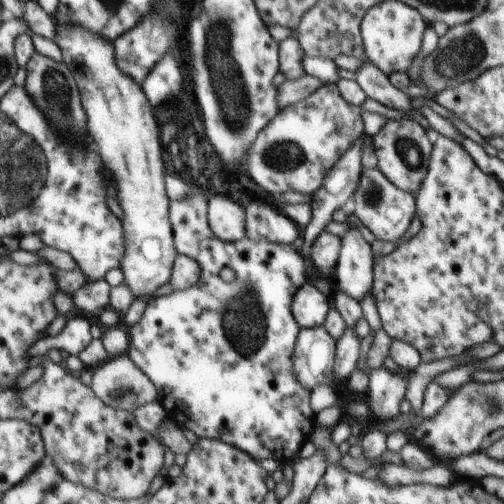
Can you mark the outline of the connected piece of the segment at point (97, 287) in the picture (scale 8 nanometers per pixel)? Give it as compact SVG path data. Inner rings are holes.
M105 279L90 281L72 294L76 308L80 308L86 316L94 319L103 308L110 306L110 284Z

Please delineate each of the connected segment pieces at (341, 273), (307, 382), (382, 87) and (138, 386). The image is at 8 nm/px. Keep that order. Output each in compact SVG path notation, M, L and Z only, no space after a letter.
M352 228L341 238L341 249L333 271L335 288L360 302L373 285L374 253L358 229Z
M323 326L300 329L291 356L296 380L309 393L320 384L332 385L337 344Z
M368 60L362 65L362 69L356 72L356 82L362 87L368 98L373 98L388 108L394 108L400 112L408 112L413 109L410 105L411 98L394 87L388 76Z
M127 355L111 357L94 368L91 389L96 396L113 409L135 411L139 406L158 400L154 383L132 362Z

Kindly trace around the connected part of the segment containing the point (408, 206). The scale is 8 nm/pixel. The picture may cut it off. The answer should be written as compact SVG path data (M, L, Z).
M378 167L363 169L353 199L355 200L353 214L359 218L364 226L368 227L368 230L374 234L375 238L380 240L388 240L388 242L400 240L404 232L408 230L410 222L416 216L415 196L394 186L380 172Z

